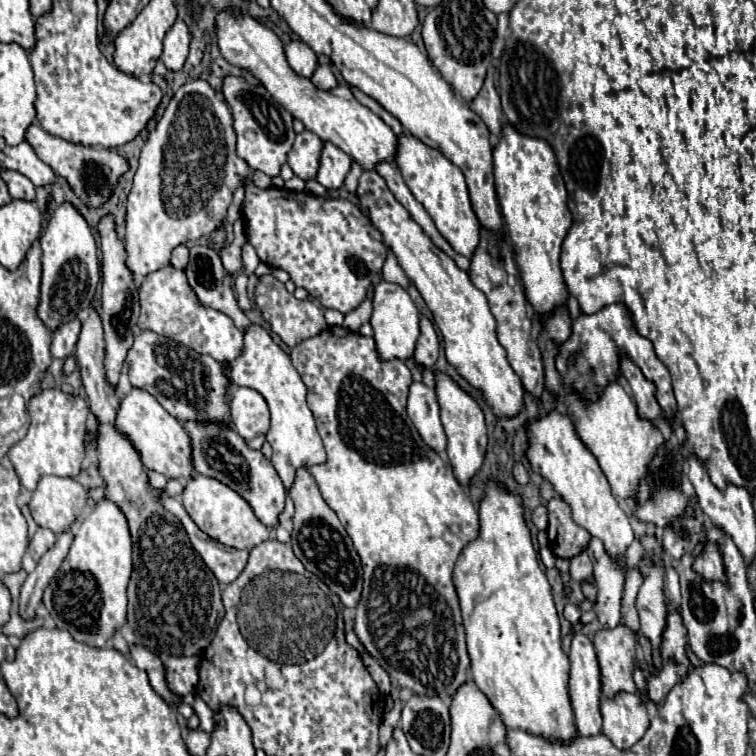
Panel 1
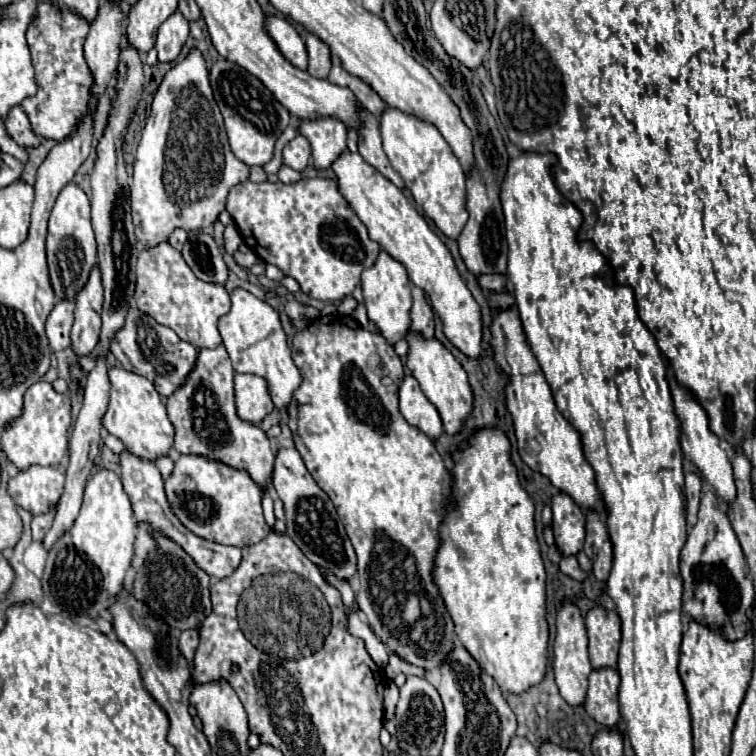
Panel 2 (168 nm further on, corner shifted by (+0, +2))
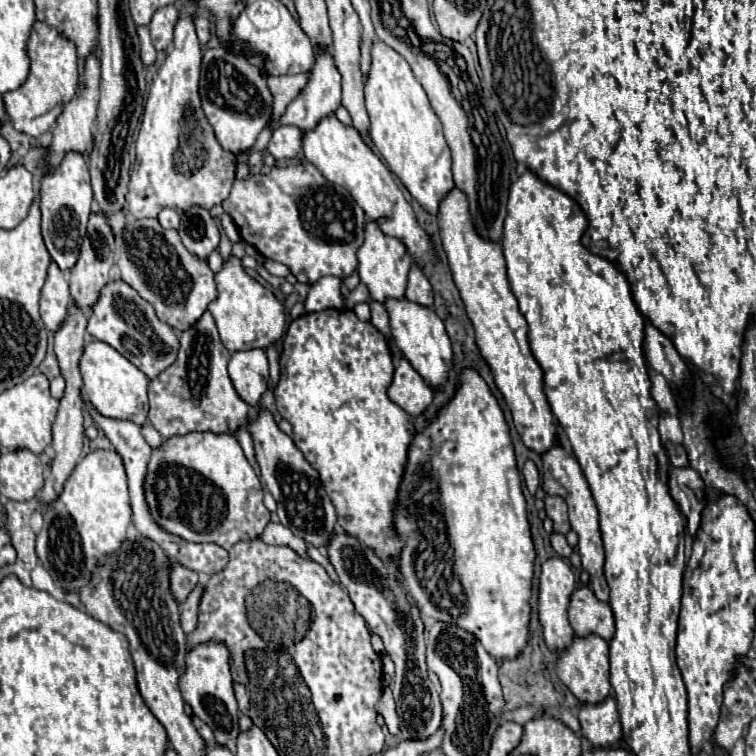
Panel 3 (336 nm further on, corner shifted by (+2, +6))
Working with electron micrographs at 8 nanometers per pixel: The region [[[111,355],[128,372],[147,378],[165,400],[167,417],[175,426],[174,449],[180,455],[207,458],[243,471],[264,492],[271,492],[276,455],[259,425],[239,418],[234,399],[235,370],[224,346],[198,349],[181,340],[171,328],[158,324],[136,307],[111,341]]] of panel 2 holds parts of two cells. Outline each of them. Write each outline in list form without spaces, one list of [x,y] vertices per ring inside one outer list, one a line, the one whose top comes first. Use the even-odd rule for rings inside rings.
[[[136,307],[127,313],[125,325],[111,341],[111,355],[116,358],[128,372],[134,372],[147,378],[160,398],[166,400],[177,390],[186,385],[191,371],[197,366],[198,348],[181,340],[171,328],[158,324],[154,318],[142,314]]]
[[[224,346],[198,349],[197,366],[191,371],[186,385],[165,400],[167,417],[175,426],[174,449],[180,455],[207,458],[243,471],[264,492],[271,492],[276,455],[271,442],[259,425],[239,418],[234,399],[235,370]]]

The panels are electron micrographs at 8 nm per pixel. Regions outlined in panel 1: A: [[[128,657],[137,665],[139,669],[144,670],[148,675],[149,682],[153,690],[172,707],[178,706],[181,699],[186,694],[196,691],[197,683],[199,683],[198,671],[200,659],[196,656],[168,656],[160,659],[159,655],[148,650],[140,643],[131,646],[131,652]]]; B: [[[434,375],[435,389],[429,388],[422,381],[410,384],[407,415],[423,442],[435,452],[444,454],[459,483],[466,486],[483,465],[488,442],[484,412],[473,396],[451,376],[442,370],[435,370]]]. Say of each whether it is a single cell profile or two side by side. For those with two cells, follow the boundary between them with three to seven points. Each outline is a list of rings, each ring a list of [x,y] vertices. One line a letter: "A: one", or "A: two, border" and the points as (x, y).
A: two, border (163, 660), (163, 670), (167, 685), (180, 699)
B: two, border (434, 389), (439, 419), (446, 437), (444, 454)

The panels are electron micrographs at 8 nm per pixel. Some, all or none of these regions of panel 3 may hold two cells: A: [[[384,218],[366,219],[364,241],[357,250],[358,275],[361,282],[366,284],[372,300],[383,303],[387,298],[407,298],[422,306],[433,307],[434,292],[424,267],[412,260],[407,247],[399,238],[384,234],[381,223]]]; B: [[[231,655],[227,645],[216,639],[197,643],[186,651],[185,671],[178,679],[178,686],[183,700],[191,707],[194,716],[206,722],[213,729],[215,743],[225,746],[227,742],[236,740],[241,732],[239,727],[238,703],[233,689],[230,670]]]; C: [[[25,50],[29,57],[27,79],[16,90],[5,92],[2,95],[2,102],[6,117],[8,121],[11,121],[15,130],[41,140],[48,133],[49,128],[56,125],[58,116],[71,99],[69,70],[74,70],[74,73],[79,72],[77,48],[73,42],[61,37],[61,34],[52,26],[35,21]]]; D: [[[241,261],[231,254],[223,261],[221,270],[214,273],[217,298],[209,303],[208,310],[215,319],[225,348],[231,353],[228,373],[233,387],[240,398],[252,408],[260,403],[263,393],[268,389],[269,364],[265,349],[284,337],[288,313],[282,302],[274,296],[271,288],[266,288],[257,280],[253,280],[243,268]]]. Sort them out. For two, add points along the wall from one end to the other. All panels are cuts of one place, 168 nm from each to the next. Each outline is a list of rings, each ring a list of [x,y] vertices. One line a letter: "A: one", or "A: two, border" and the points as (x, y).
A: two, border (413, 260), (408, 269), (404, 289), (405, 296)
B: one
C: one
D: two, border (264, 349), (254, 346), (249, 349), (236, 349), (231, 353)

